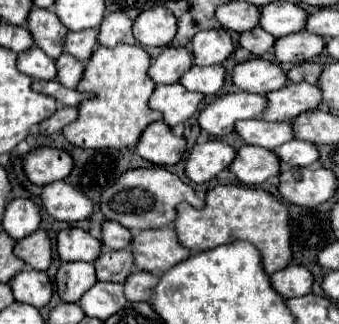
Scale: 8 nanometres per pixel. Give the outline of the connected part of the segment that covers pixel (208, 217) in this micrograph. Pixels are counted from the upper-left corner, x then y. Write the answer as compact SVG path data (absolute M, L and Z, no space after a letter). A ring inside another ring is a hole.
M216 185L206 193L206 205L194 209L188 203L180 203L176 209L174 231L178 243L192 253L208 251L232 241L248 241L258 247L264 271L270 275L284 269L290 263L290 229L286 205L274 199L264 189L252 189L242 185ZM272 267L272 269L266 269Z

